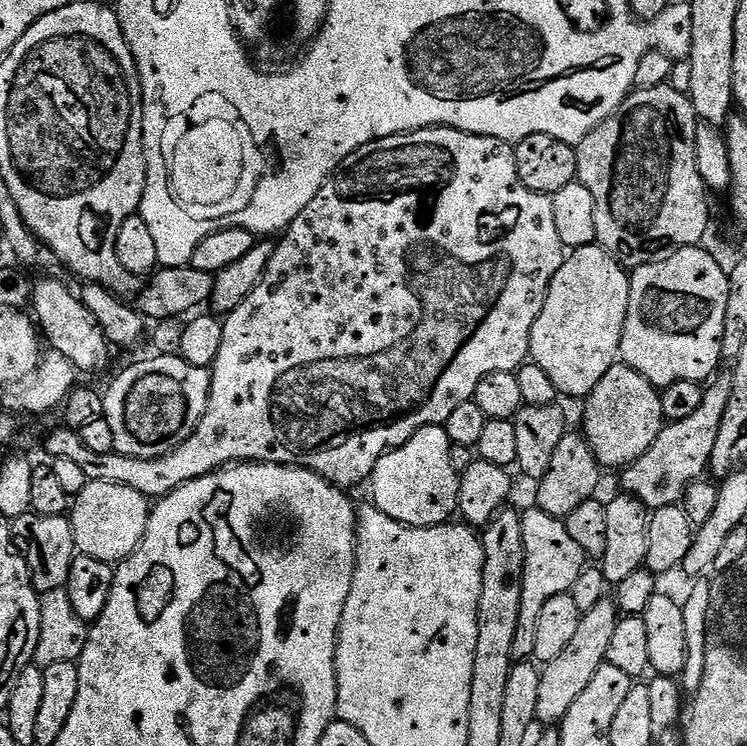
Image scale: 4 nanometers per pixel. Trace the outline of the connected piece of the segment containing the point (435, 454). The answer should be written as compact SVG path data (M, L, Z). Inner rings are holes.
M429 424L411 437L401 450L390 451L374 466L370 477L375 507L401 524L414 528L444 526L458 512L460 480L452 465L452 442L447 427Z

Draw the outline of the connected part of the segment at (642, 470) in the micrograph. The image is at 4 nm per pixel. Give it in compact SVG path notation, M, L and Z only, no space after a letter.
M711 393L712 396L706 396L708 404L698 406L698 410L690 414L692 420L688 419L688 424L683 424L681 420L669 423L661 430L642 459L635 460L623 469L624 484L628 487L625 489L643 500L650 510L680 504L688 487L705 475L712 459L714 442L718 438L716 420L722 422L727 406L724 396Z

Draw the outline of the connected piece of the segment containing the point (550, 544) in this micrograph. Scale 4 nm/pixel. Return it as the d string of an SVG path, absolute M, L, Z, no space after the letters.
M533 506L528 513L526 511L523 513L522 519L524 521L526 571L518 636L521 641L532 642L536 639L536 623L542 614L542 606L546 606L550 598L571 593L572 587L584 573L586 555L579 544L574 542L567 533L565 525L551 512L539 506Z

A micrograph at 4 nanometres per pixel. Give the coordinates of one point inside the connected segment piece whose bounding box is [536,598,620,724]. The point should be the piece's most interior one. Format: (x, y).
(563, 680)

